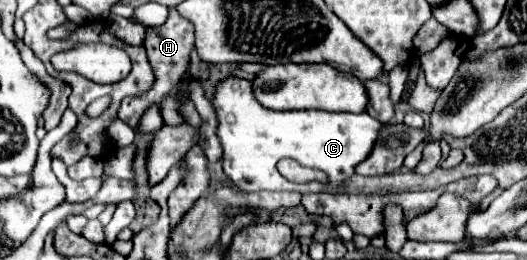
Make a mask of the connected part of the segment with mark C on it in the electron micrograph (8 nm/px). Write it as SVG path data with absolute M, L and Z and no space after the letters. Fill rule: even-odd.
M240 77L220 79L216 83L210 103L212 103L212 107L216 111L216 119L218 119L216 135L224 149L224 173L240 191L248 191L248 193L262 191L262 189L266 189L266 191L298 191L298 193L342 193L342 189L354 175L356 165L360 161L364 161L368 157L368 153L372 151L372 145L374 145L374 141L378 137L378 129L380 129L380 123L376 119L368 117L368 113L354 115L354 113L330 113L330 111L316 111L316 109L280 113L280 111L264 109L252 97L250 81L240 79ZM284 157L292 157L302 167L312 167L312 169L324 171L328 175L328 183L298 185L298 183L288 181L276 169L276 163Z

